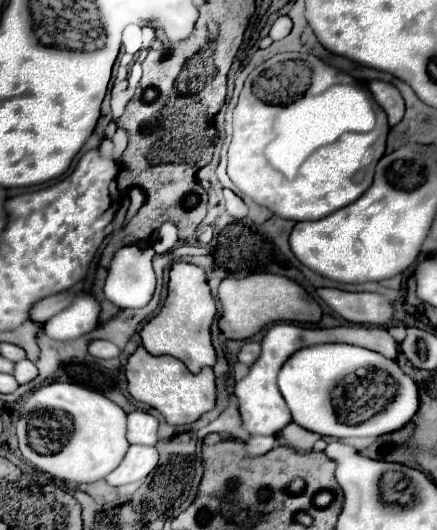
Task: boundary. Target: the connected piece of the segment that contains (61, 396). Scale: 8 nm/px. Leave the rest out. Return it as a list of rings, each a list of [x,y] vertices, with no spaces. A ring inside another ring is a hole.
[[[53,382],[31,392],[17,422],[23,460],[53,478],[73,484],[97,482],[113,472],[129,448],[125,432],[127,414],[121,406],[101,392],[67,382]]]

